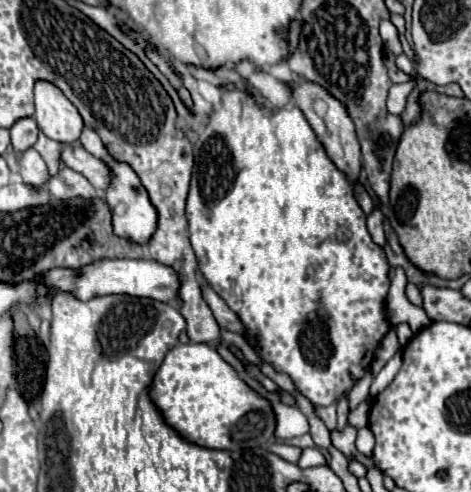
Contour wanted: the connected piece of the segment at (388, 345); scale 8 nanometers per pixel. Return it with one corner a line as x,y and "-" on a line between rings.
390,331
386,337
384,337
384,341
382,341
382,345
378,347
378,351
376,351
376,357
374,357
374,363
372,363
372,375
376,377
378,373
380,373
380,369
394,357
394,353
398,351
400,347
398,347
398,341
396,341
396,333
394,331

